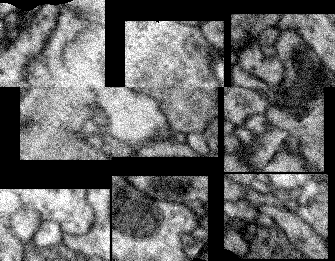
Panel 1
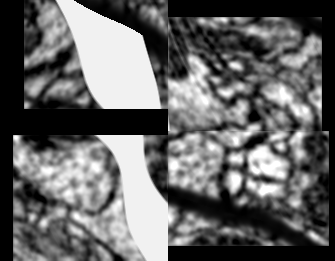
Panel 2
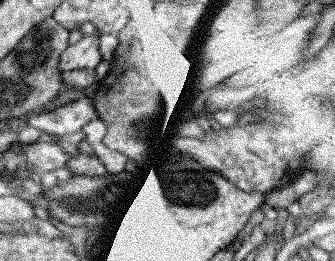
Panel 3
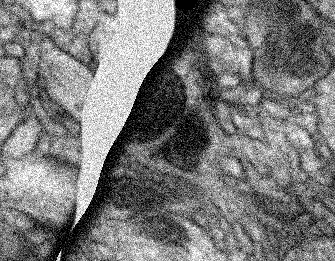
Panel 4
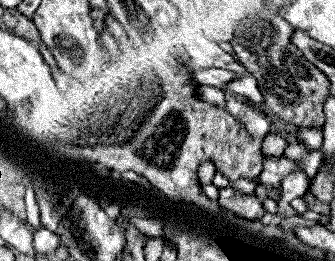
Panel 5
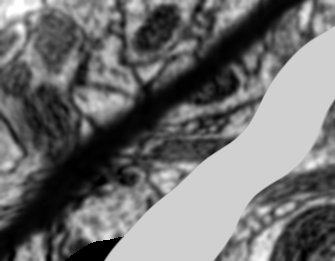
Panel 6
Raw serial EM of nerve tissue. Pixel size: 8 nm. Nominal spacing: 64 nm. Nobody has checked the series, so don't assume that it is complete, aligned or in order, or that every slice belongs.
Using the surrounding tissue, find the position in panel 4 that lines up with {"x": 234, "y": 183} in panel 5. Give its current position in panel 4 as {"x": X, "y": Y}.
{"x": 267, "y": 179}

